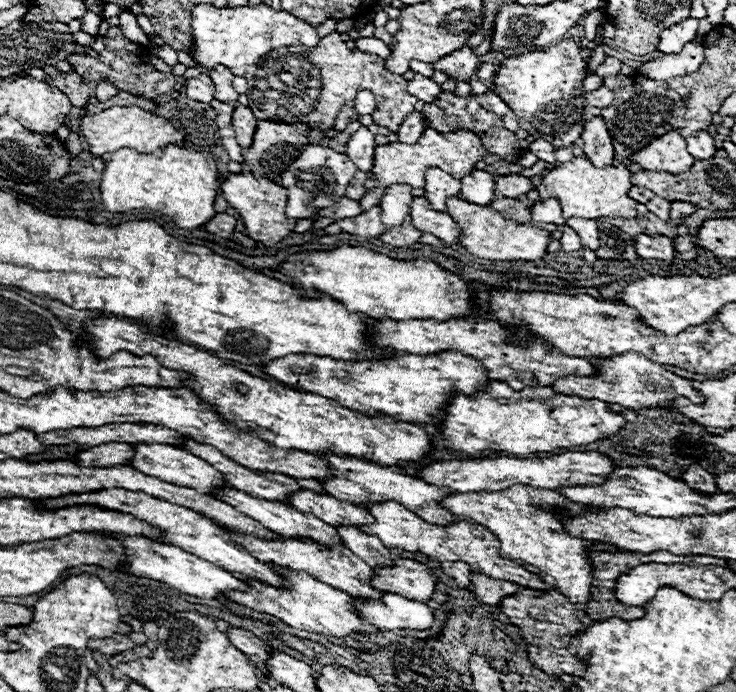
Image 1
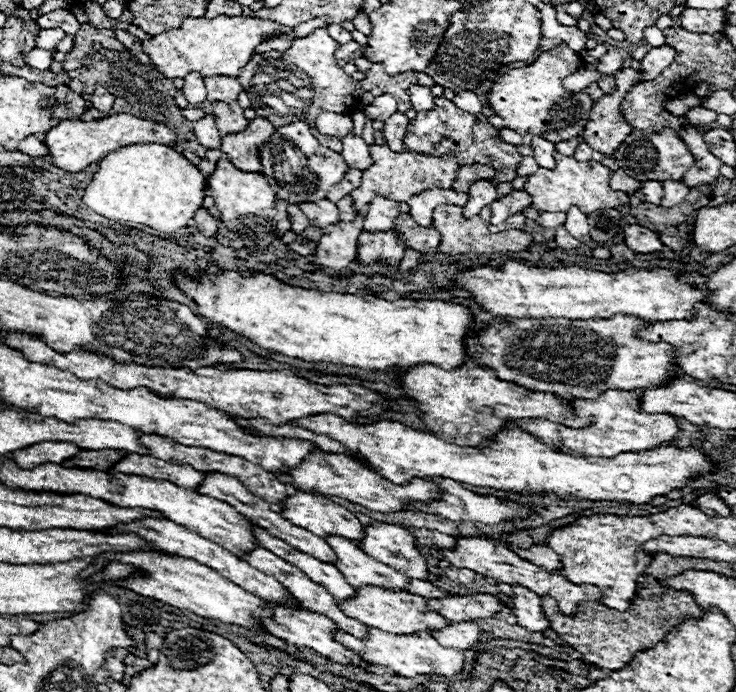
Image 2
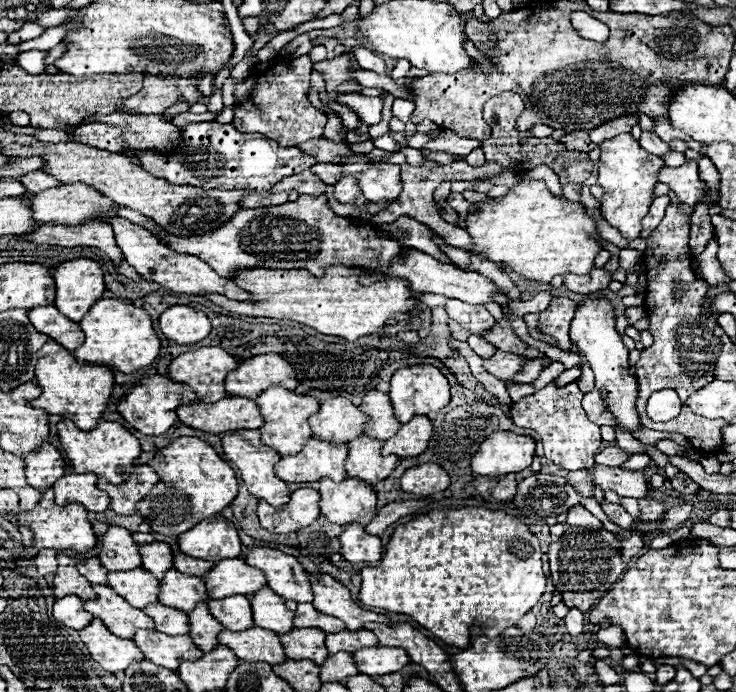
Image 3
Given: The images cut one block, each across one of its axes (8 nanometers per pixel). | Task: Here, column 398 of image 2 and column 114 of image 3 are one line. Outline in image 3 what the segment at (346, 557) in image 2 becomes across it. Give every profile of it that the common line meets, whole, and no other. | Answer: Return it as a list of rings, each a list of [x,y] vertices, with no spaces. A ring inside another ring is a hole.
[[[144,568],[128,572],[108,572],[108,586],[138,610],[144,610],[148,604],[156,604],[160,594],[160,580],[148,574],[148,570]]]

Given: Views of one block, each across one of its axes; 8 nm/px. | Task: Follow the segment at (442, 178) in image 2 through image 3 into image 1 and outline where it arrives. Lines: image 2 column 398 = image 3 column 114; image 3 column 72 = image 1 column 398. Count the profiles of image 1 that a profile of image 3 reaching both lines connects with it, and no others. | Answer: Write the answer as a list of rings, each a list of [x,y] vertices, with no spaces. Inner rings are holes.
[[[426,128],[422,138],[416,144],[402,144],[402,142],[392,142],[384,146],[376,146],[374,152],[374,178],[366,180],[366,190],[374,188],[388,188],[394,182],[398,184],[408,184],[412,188],[424,188],[424,174],[428,168],[436,166],[448,174],[454,174],[454,178],[464,178],[466,174],[472,172],[474,164],[486,156],[486,150],[480,144],[480,138],[472,132],[456,130],[448,134],[440,134],[432,128]]]

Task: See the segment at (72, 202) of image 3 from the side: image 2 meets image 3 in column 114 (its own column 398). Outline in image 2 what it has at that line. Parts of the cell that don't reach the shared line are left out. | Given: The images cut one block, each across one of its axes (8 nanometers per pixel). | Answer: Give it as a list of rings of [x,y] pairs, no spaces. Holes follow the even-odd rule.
[[[384,196],[374,198],[374,202],[368,204],[368,212],[364,218],[364,232],[386,232],[392,230],[394,220],[400,216],[398,202],[388,200]]]

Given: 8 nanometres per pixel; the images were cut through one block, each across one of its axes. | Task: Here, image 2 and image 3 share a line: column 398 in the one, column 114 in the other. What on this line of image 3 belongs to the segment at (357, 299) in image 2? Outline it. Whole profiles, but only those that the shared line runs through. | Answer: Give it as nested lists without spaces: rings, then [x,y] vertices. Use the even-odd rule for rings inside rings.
[[[100,298],[88,310],[86,318],[80,320],[80,326],[86,334],[84,344],[74,350],[74,356],[80,362],[102,364],[124,374],[132,374],[148,364],[152,364],[160,352],[160,338],[152,328],[152,320],[146,310],[132,304],[124,304],[112,298]]]

